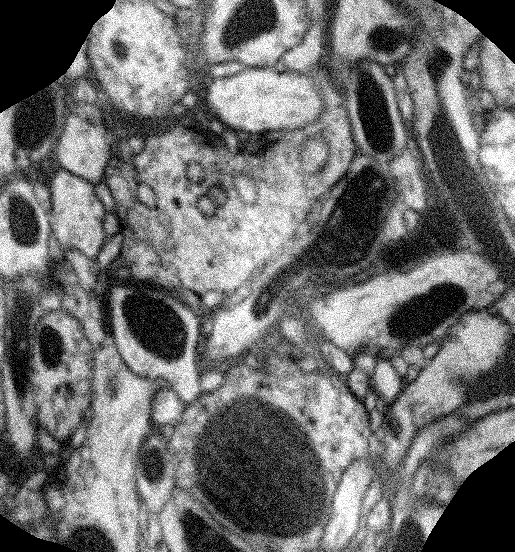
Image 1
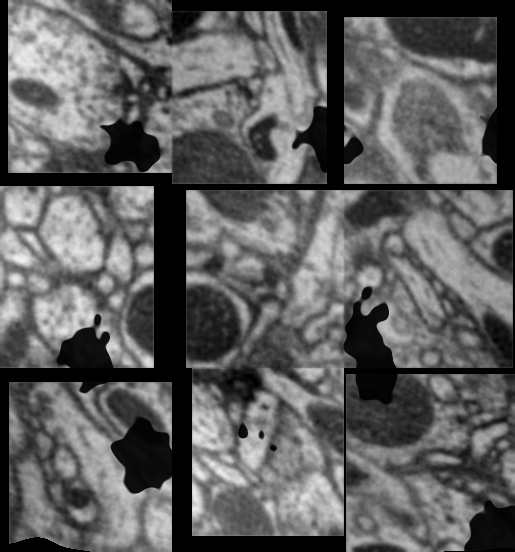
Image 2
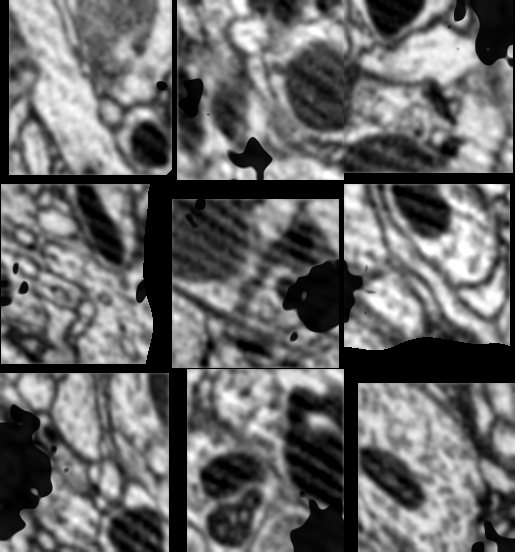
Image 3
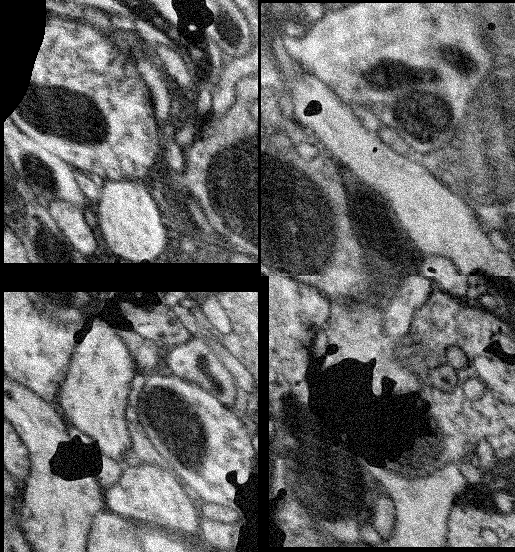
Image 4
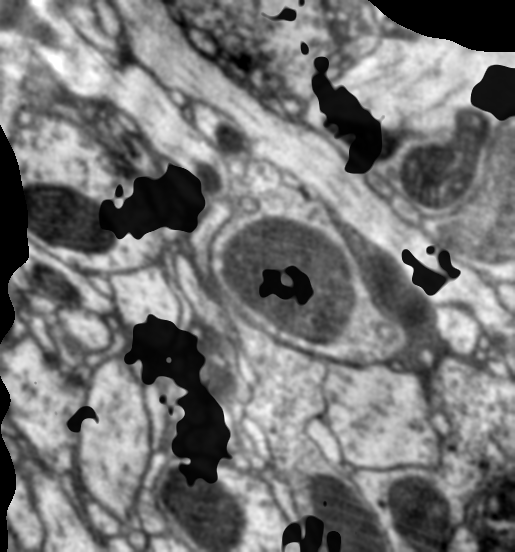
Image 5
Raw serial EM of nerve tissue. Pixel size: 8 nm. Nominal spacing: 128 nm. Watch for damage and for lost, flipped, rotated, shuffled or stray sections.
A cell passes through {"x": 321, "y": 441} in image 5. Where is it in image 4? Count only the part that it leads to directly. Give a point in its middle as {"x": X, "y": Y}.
{"x": 423, "y": 504}

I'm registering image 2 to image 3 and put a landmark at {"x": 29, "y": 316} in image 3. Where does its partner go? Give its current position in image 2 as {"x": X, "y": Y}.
{"x": 449, "y": 440}

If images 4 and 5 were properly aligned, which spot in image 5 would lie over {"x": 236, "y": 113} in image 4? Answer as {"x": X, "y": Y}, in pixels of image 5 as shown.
{"x": 239, "y": 204}

